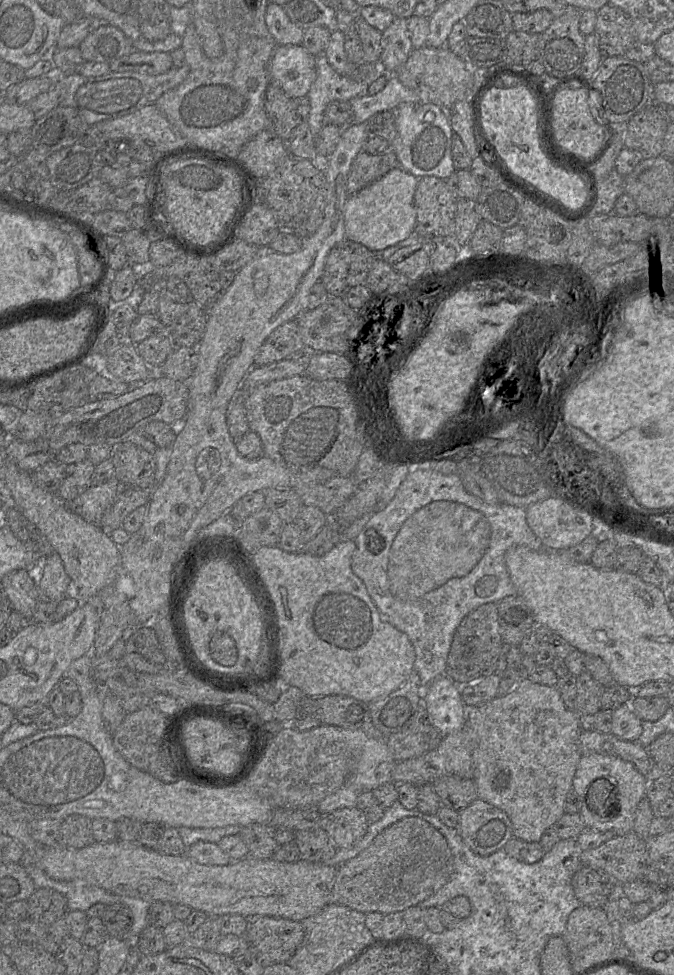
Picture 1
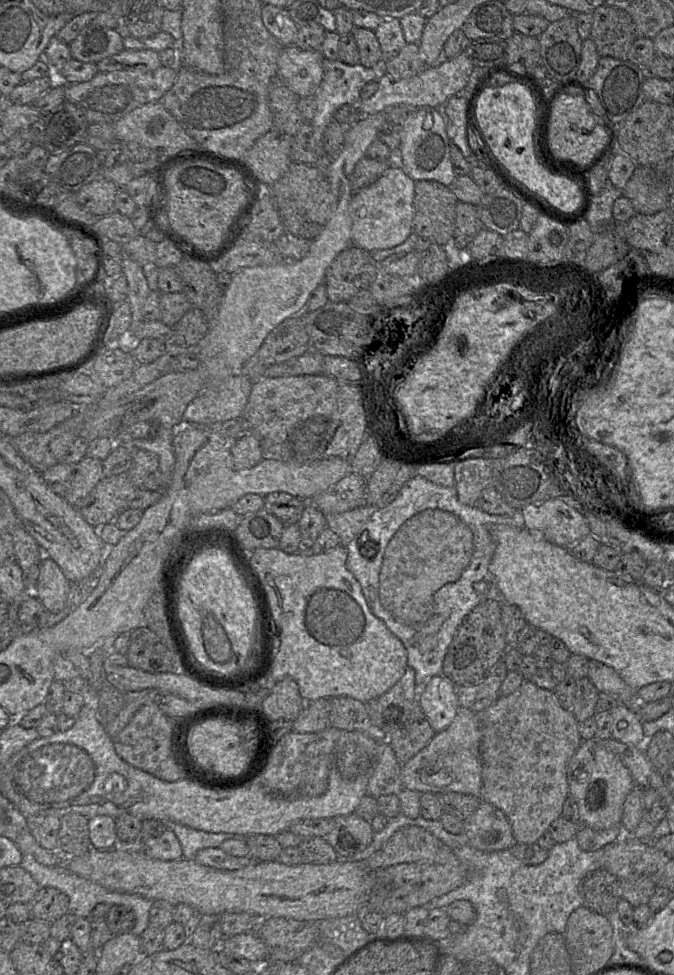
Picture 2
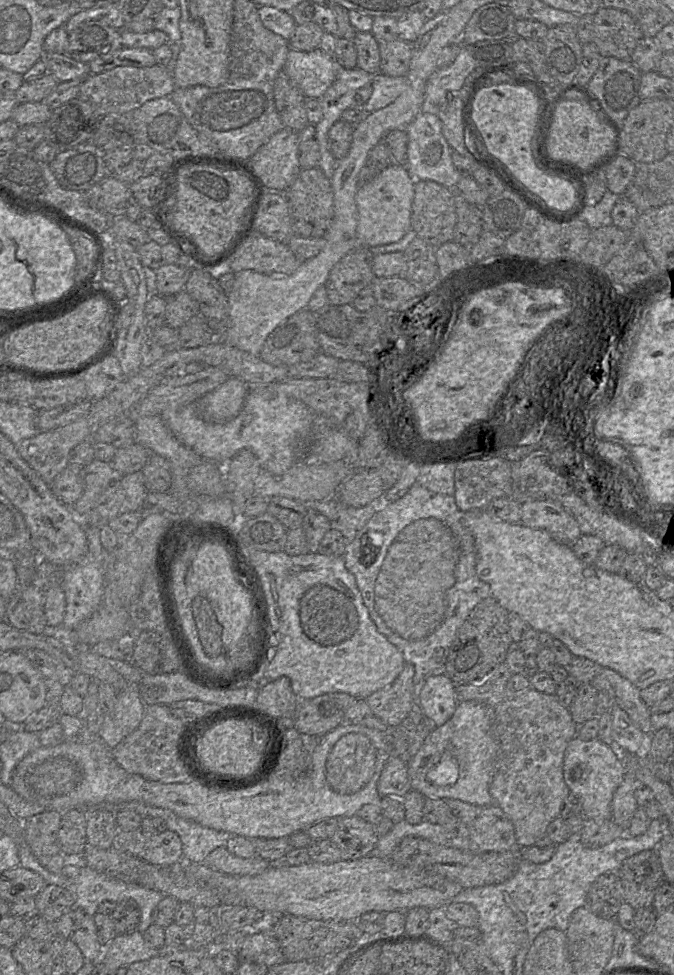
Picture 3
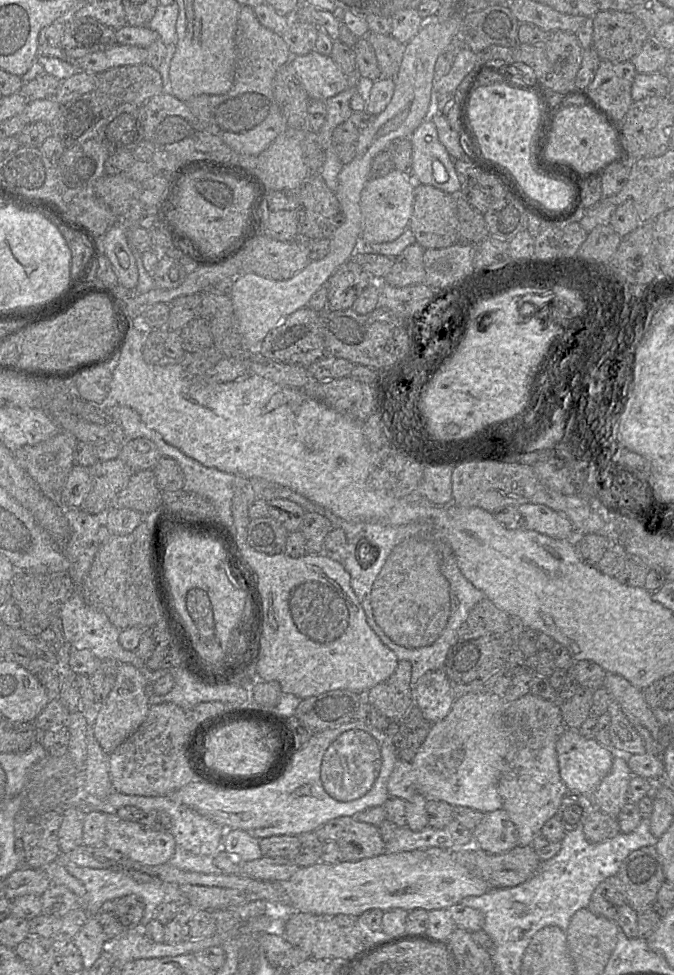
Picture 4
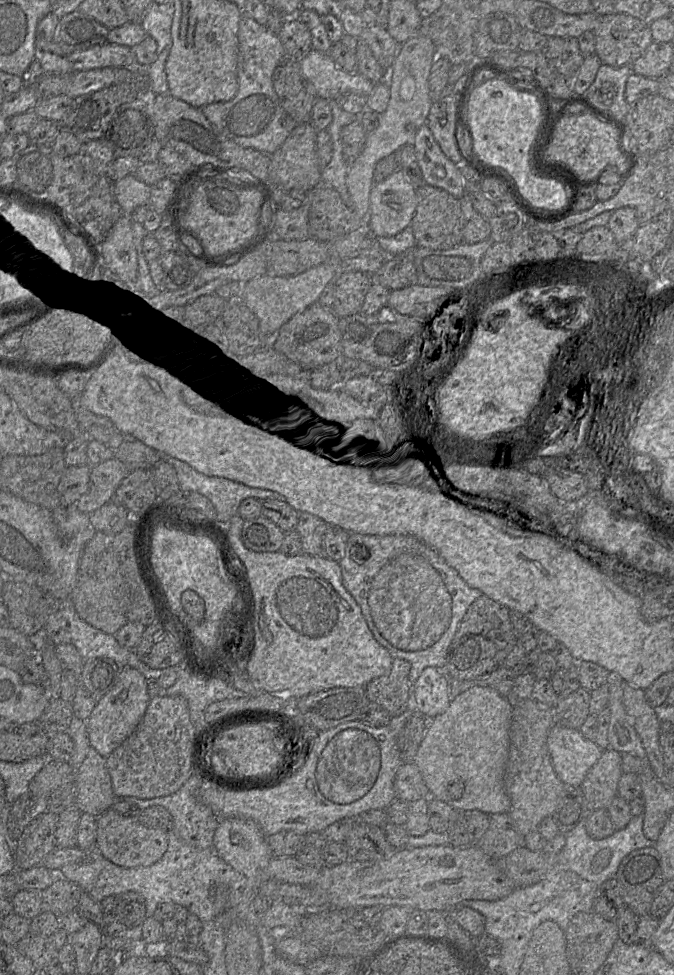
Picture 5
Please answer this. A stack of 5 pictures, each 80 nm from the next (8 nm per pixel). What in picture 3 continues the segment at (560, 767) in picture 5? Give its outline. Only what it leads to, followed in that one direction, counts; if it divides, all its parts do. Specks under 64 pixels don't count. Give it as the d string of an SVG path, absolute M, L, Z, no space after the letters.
M575 736L567 745L563 760L563 777L570 792L578 795L582 800L583 809L587 819L604 821L611 818L611 802L614 792L621 784L627 771L623 755L614 745L607 745L600 739L582 740Z

